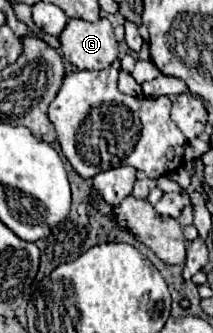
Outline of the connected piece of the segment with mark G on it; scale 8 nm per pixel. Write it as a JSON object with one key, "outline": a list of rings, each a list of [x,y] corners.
{"outline":[[[80,18],[68,20],[64,32],[60,34],[60,44],[62,56],[78,70],[102,70],[108,68],[118,58],[118,42],[114,40],[112,24],[108,18],[100,18],[98,22],[86,22]]]}

